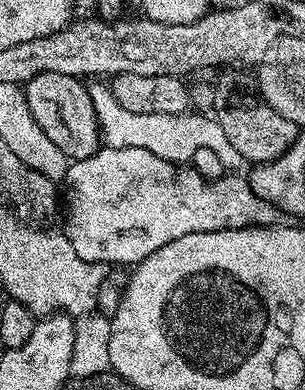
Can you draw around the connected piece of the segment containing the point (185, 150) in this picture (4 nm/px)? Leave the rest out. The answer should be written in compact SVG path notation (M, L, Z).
M91 85L88 93L93 101L94 113L97 115L100 136L108 148L117 147L141 147L142 150L152 151L153 155L158 155L161 159L175 164L188 164L200 148L209 147L217 153L217 159L222 166L228 170L237 171L244 164L243 156L238 154L235 147L225 136L219 121L188 111L177 115L152 114L151 112L128 111L112 95L110 86Z

